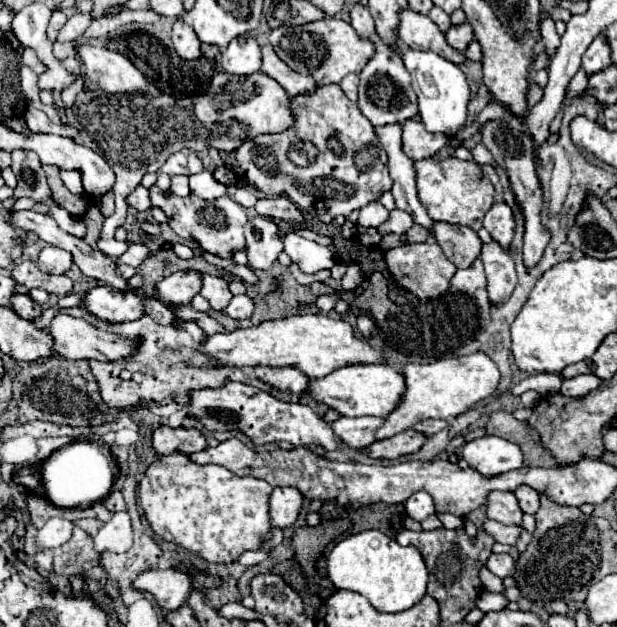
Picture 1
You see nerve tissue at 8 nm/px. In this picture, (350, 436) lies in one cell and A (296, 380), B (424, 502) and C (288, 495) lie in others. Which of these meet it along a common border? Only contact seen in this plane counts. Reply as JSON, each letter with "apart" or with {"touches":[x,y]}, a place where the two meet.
{"A":"apart","B":"apart","C":"apart"}

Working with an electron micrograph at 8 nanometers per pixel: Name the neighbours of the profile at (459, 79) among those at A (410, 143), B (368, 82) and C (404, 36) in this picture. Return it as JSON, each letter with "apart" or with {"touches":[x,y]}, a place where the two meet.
{"A":{"touches":[431,132]},"B":{"touches":[410,81]},"C":{"touches":[433,51]}}

